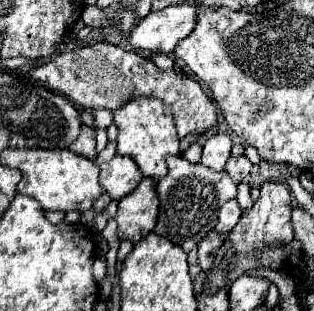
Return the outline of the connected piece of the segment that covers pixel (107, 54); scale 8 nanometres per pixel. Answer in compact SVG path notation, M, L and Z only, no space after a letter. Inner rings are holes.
M95 43L91 47L81 47L57 55L53 61L33 67L29 77L49 85L49 90L73 101L81 109L109 109L115 111L135 97L159 97L173 111L173 121L179 139L191 131L203 133L217 121L215 105L205 95L201 85L189 75L177 75L175 71L161 71L149 57L135 51L125 51L123 47L111 43Z

